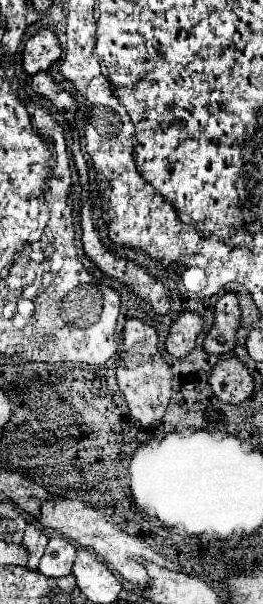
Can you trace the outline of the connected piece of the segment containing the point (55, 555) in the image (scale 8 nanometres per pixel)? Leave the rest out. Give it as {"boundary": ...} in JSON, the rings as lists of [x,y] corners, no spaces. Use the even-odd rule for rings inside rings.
{"boundary":[[[53,536],[41,558],[39,572],[49,578],[69,576],[73,560],[75,560],[75,546],[61,536]]]}

